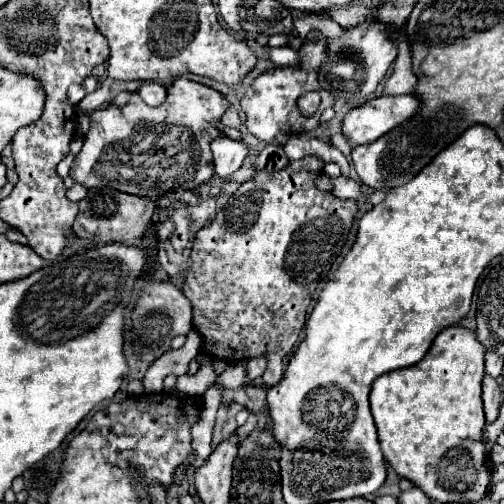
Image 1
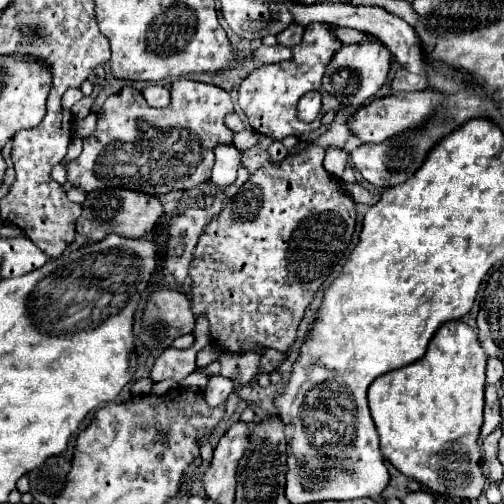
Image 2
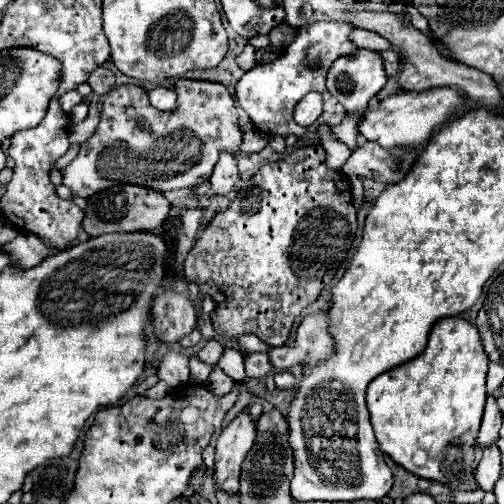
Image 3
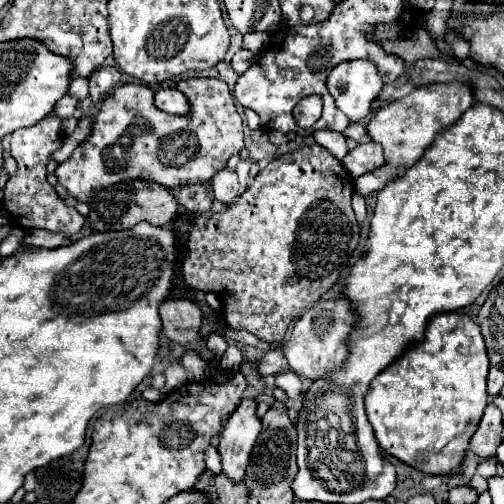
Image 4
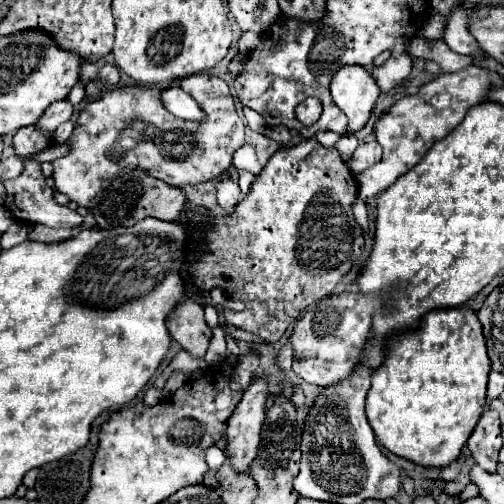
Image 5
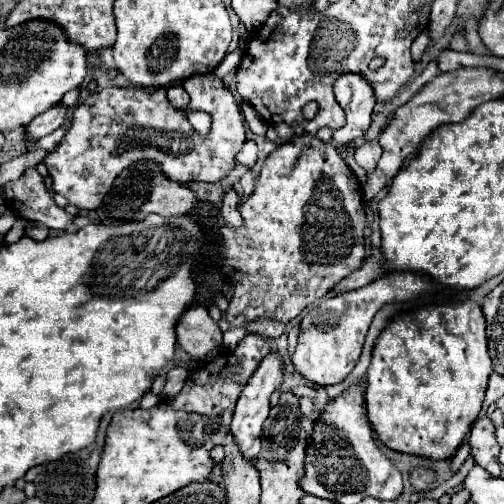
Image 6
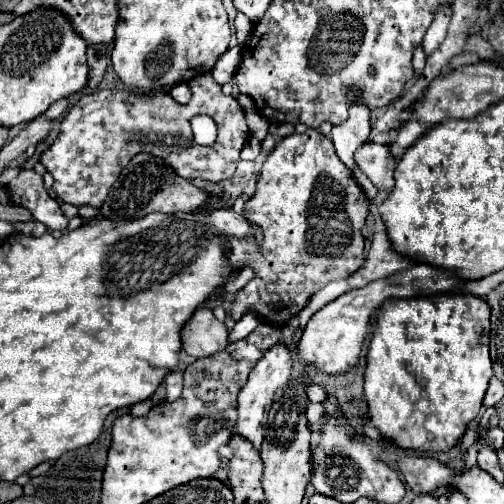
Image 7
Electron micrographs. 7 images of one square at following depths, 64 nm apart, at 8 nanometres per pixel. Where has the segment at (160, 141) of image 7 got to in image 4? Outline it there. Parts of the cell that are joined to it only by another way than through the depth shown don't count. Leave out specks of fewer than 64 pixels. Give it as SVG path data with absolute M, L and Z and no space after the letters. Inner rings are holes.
M218 78L182 79L177 88L186 94L192 106L184 116L158 110L148 86L122 84L114 88L94 114L92 134L58 166L58 184L78 202L90 202L96 186L110 186L110 174L120 180L156 182L168 190L208 182L230 156L244 148L242 118L236 112L228 84Z

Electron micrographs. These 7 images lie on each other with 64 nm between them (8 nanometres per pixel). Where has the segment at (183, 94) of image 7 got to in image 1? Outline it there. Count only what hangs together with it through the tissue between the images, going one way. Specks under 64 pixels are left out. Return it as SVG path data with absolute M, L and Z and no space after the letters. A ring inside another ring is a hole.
M144 82L140 88L140 98L148 104L148 106L160 106L164 102L164 96L166 96L166 88L156 84L156 82Z

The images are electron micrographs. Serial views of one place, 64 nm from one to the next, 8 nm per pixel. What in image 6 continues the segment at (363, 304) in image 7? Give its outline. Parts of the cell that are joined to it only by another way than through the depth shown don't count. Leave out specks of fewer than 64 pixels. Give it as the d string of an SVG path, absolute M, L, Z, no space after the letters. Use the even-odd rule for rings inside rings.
M390 274L376 282L370 282L364 288L338 292L334 296L326 296L312 306L300 318L300 332L298 332L298 346L292 356L292 364L296 372L300 372L306 380L318 386L340 384L356 366L368 326L374 314L390 302L408 302L428 298L432 294L434 284L420 274Z

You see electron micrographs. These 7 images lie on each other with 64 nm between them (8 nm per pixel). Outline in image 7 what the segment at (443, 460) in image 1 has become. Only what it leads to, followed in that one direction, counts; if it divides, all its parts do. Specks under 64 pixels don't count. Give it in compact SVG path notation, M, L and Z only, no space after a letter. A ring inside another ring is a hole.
M454 294L454 296L438 296L438 300L428 298L416 298L416 300L388 300L386 306L380 308L378 322L372 334L370 350L368 350L368 364L364 370L364 394L368 402L368 416L376 428L380 428L380 434L384 440L392 442L396 448L404 450L416 450L416 452L448 452L458 444L458 440L464 436L468 422L472 422L482 406L482 398L488 388L488 380L492 378L492 362L488 352L488 330L490 330L490 312L488 304L482 298L468 296L468 294Z

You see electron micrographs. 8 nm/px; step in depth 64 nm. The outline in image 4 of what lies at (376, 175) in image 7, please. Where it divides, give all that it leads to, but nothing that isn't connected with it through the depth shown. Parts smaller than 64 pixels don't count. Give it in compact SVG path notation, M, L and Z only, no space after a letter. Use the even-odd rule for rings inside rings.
M376 142L358 144L342 160L342 166L348 170L348 174L352 178L358 178L362 174L374 172L374 170L378 170L384 164L386 164L386 160L384 160L384 154L382 154L382 146L376 144Z

